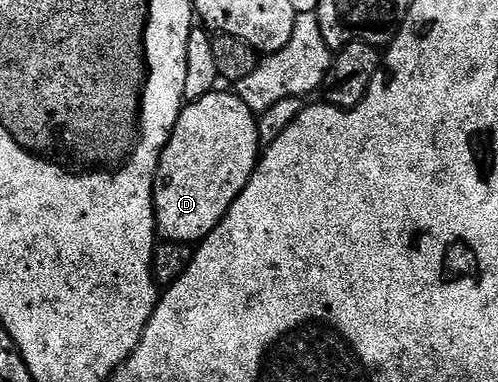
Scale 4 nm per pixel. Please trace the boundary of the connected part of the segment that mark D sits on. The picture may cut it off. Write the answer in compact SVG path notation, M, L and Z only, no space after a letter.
M216 89L208 93L200 99L190 100L184 106L183 111L179 114L179 120L173 130L169 141L165 145L165 149L161 153L161 161L157 169L157 177L155 178L155 225L158 234L162 236L168 243L186 243L188 245L198 245L209 237L209 233L213 233L213 229L219 227L220 221L229 213L229 209L233 205L233 201L237 201L237 197L245 189L245 185L251 179L251 174L255 171L255 166L259 164L261 158L261 144L259 140L259 119L256 112L252 111L246 101L244 101L234 90L223 91L224 89Z

